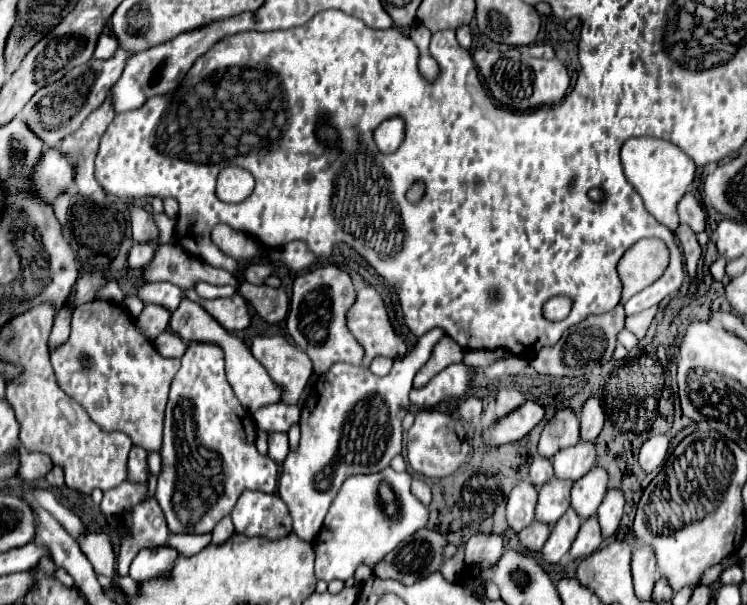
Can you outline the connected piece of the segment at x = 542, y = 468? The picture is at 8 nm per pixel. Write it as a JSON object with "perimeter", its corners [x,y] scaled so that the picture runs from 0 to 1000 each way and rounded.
{"perimeter":[[[718,755],[715,762],[712,762],[712,769],[710,769],[710,798],[715,802],[715,805],[726,805],[734,792],[739,792],[742,788],[742,779],[739,779],[739,765],[734,762],[734,759],[728,759],[728,755]]]}

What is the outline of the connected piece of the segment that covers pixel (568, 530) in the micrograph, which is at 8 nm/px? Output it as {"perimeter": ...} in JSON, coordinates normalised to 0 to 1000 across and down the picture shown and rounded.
{"perimeter":[[[760,841],[750,855],[750,861],[739,871],[734,894],[726,904],[726,924],[734,934],[744,934],[744,931],[755,927],[766,894],[771,891],[771,878],[776,874],[776,868],[779,868],[779,861],[776,861],[776,855],[766,841]]]}

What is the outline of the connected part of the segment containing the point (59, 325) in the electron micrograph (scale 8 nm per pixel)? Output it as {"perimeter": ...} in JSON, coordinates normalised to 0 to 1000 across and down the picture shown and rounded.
{"perimeter":[[[83,507],[75,517],[72,537],[70,537],[70,547],[67,547],[67,557],[64,557],[67,580],[72,580],[72,574],[80,574],[83,567],[88,567],[88,560],[94,554],[94,524],[96,524],[96,511],[94,507]]]}

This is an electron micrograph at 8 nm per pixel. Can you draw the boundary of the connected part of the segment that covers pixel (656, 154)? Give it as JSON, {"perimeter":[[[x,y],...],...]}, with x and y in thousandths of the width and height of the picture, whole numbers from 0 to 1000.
{"perimeter":[[[859,226],[857,233],[841,230],[835,236],[833,273],[835,273],[838,296],[846,302],[846,309],[859,326],[862,342],[878,359],[881,369],[886,369],[897,382],[905,382],[910,369],[905,342],[932,293],[929,266],[916,250],[910,250],[910,243],[894,233],[884,233],[876,226]]]}

